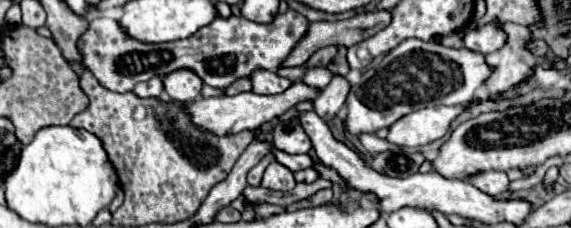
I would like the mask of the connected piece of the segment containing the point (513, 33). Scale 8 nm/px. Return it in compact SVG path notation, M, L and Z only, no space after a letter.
M494 19L493 23L508 34L508 44L504 44L500 50L484 56L488 68L492 68L492 76L488 76L488 80L484 82L484 88L490 94L506 92L506 90L514 88L516 84L520 84L522 80L526 80L530 76L530 68L534 64L542 64L542 66L550 68L550 64L544 58L536 58L528 50L524 50L524 42L530 36L526 26L497 19Z

